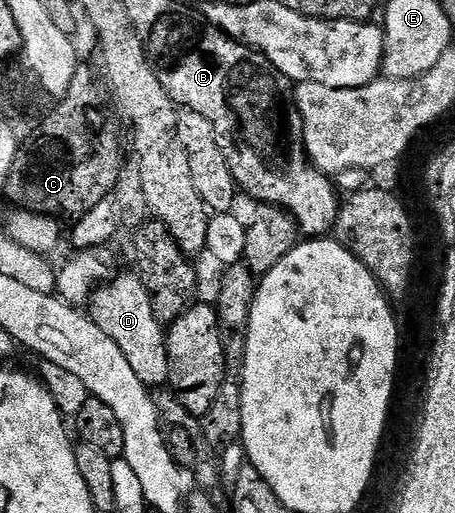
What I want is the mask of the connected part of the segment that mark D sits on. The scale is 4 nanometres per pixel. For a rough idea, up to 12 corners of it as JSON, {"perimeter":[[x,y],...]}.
{"perimeter":[[136,272],[98,284],[87,315],[146,387],[169,379],[166,330]]}

